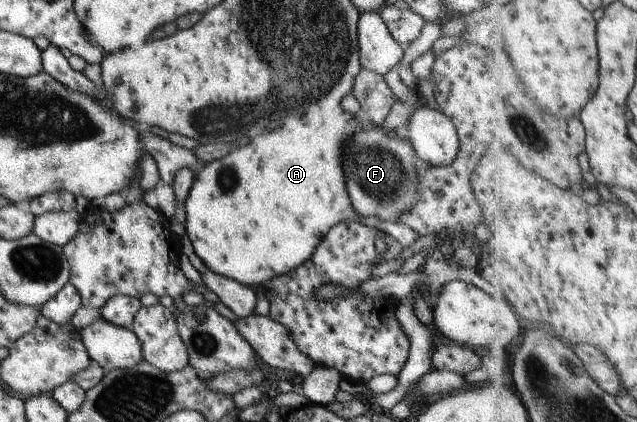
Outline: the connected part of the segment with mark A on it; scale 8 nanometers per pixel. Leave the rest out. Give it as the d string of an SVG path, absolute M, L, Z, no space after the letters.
M339 105L322 106L321 109L315 113L306 112L306 115L302 115L302 117L298 117L298 119L290 121L288 125L280 125L280 127L275 127L272 131L263 131L260 135L256 135L254 139L242 141L236 148L230 150L220 159L212 160L205 164L199 164L196 173L194 173L195 176L187 192L187 196L183 201L185 211L183 222L185 236L189 239L196 257L198 257L198 259L206 268L210 269L211 272L237 281L243 286L253 287L258 291L262 282L265 282L267 279L277 276L278 274L286 273L287 271L298 267L301 263L304 263L304 260L309 258L309 255L314 251L318 242L324 235L326 235L326 232L341 221L353 221L362 226L368 226L369 228L382 231L383 233L392 236L400 245L401 249L411 245L418 237L416 233L409 227L406 227L404 223L382 221L382 219L374 217L374 215L362 217L361 215L358 215L351 206L343 172L343 147L360 130L363 129L360 128L358 121L354 119L354 115L344 112Z

